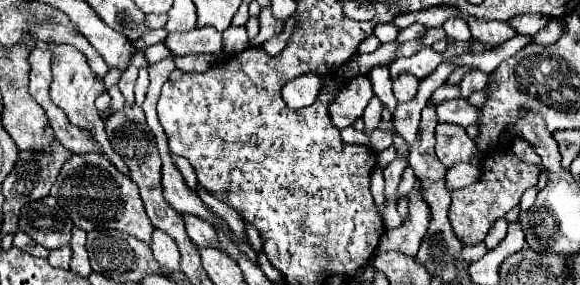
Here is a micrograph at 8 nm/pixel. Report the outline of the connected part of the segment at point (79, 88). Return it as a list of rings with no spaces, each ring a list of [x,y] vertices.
[[[48,43],[48,49],[52,51],[52,83],[50,83],[50,99],[56,107],[60,107],[66,117],[70,119],[70,123],[74,123],[76,127],[92,133],[92,137],[98,141],[100,145],[100,155],[104,159],[108,159],[112,165],[116,165],[116,169],[130,177],[130,169],[128,165],[122,161],[120,155],[114,153],[110,141],[108,141],[108,135],[104,131],[104,121],[100,119],[96,107],[94,107],[94,101],[100,93],[104,93],[104,83],[102,79],[96,79],[86,63],[86,57],[72,45],[58,45],[58,43]]]

